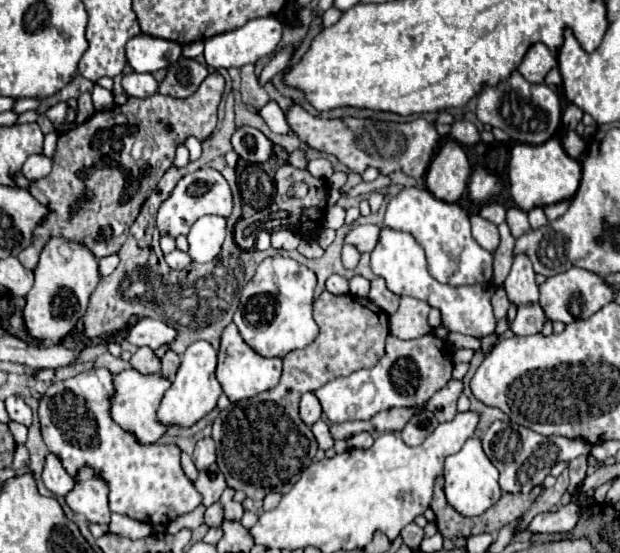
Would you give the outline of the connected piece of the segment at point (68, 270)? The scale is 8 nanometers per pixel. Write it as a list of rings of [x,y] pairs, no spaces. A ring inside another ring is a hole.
[[[52,238],[34,270],[36,282],[26,296],[24,306],[24,326],[26,332],[38,340],[40,348],[60,344],[76,326],[80,318],[84,318],[90,302],[90,294],[98,286],[98,262],[90,250],[76,242],[68,242],[64,238]]]

